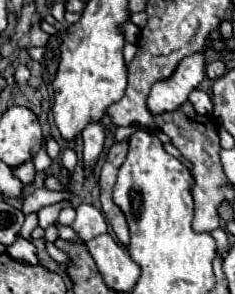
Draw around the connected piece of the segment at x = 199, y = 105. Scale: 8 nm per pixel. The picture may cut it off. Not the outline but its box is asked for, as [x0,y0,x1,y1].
[189,90,213,116]

